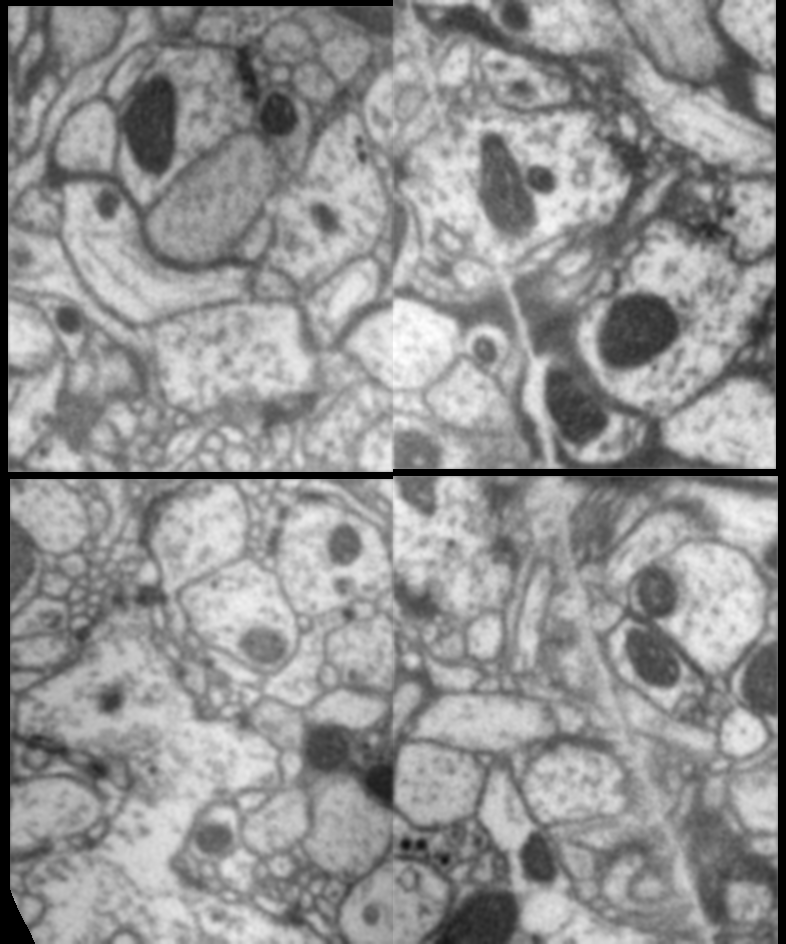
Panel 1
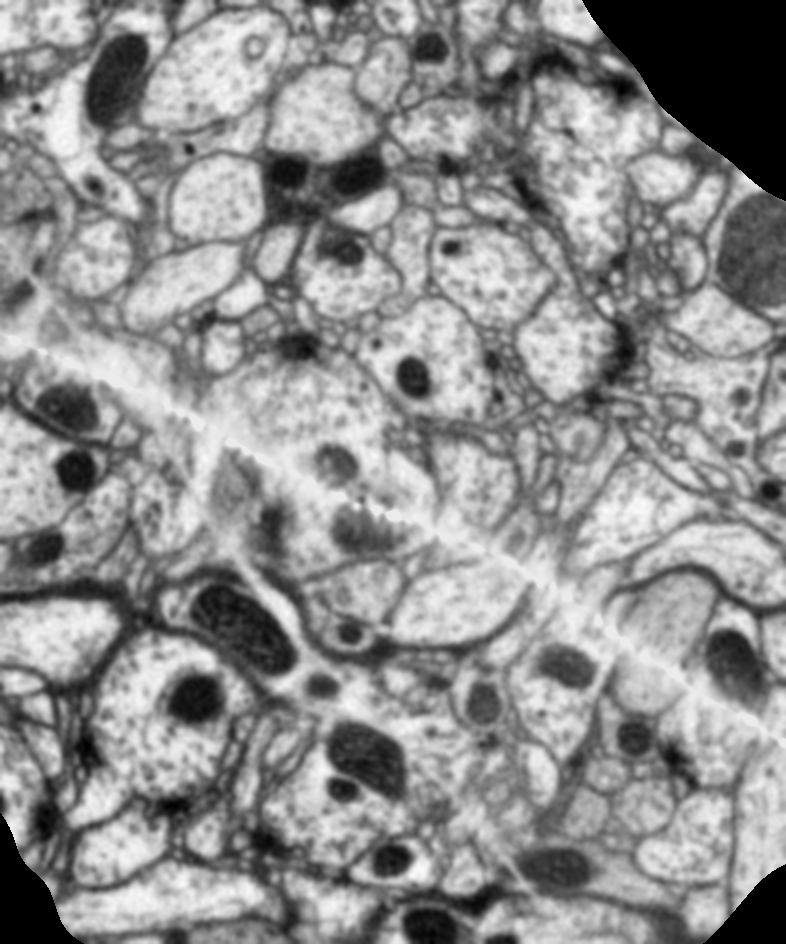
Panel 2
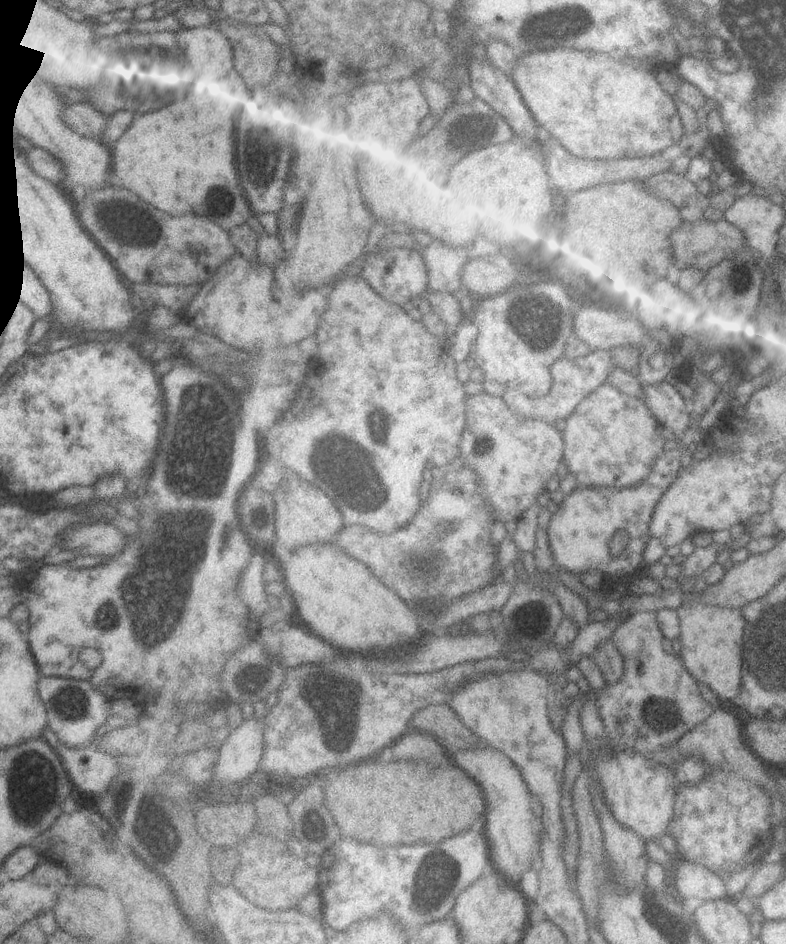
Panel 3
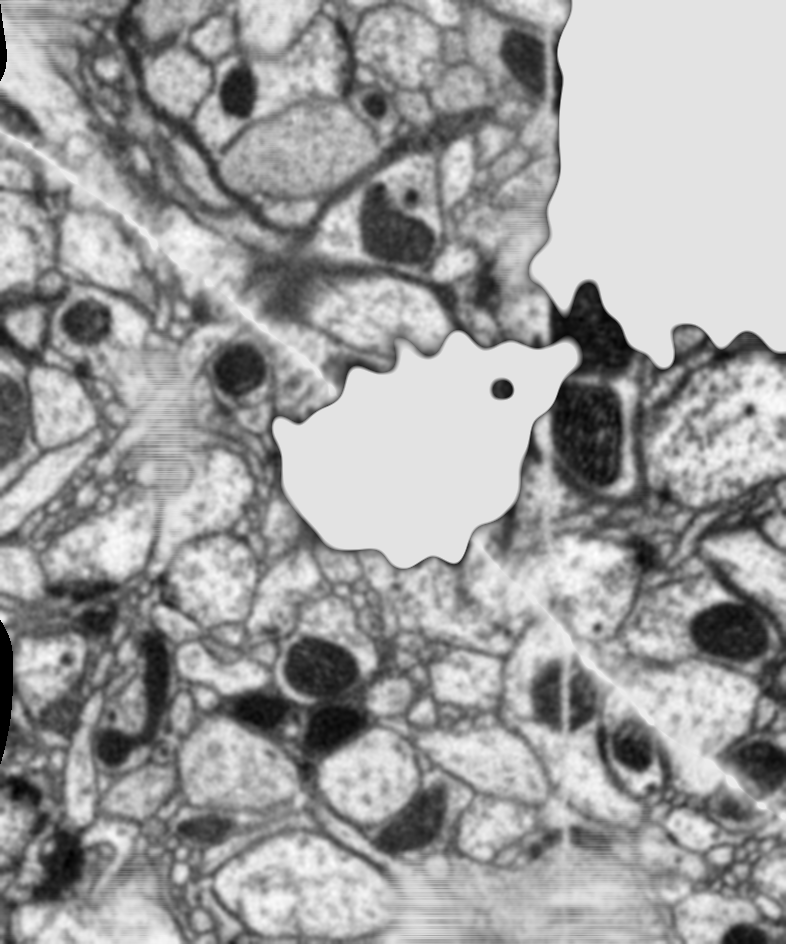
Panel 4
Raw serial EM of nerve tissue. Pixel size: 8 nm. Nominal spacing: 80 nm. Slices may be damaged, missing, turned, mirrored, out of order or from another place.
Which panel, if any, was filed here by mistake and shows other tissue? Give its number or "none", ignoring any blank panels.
none

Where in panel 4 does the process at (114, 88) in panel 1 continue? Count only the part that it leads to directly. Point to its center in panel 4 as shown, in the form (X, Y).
(214, 37)

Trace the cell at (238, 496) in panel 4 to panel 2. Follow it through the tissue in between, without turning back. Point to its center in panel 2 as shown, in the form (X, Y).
(568, 346)

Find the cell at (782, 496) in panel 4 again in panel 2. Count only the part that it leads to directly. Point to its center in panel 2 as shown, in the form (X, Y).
(40, 709)

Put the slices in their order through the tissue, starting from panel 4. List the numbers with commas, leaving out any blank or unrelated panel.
4, 3, 2, 1

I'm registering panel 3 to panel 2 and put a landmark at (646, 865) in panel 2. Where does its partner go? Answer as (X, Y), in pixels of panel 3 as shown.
(224, 913)

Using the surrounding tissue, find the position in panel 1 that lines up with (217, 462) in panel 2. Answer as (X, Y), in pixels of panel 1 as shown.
(539, 559)

